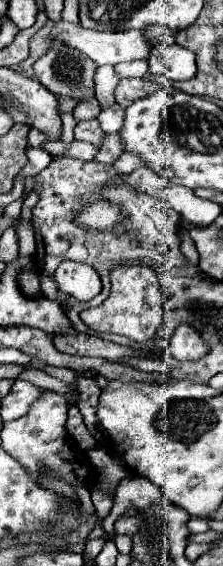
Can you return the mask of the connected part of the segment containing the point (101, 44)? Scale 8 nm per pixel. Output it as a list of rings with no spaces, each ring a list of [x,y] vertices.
[[[60,21],[54,29],[54,39],[64,41],[68,47],[74,47],[88,55],[96,65],[118,65],[126,61],[136,61],[136,59],[146,59],[150,55],[150,41],[144,35],[144,31],[130,29],[130,31],[120,31],[120,33],[102,33],[96,29],[84,29],[82,25],[72,25],[66,21]]]

